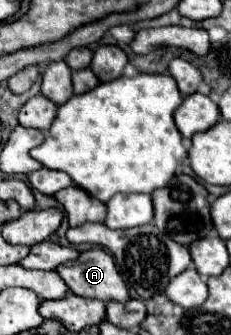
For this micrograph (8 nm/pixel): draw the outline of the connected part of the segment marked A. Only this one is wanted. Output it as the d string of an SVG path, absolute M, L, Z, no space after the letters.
M91 248L79 254L77 260L57 268L71 292L83 298L99 300L129 300L129 290L119 276L113 258L103 248Z

